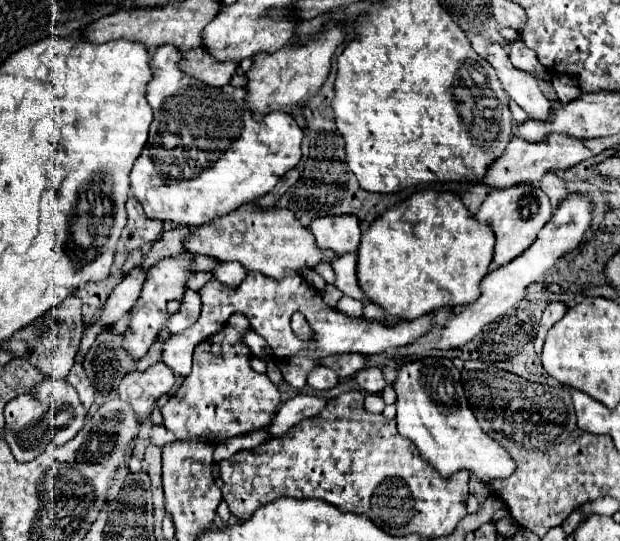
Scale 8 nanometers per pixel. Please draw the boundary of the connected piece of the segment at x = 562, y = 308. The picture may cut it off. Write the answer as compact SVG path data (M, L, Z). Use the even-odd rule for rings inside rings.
M550 302L550 304L546 306L546 310L544 310L544 314L542 314L542 320L540 320L540 332L538 332L538 338L536 338L536 346L538 346L538 348L540 348L546 332L550 330L550 326L552 326L554 322L558 322L558 320L566 314L566 308L568 308L568 306L566 306L564 302Z

